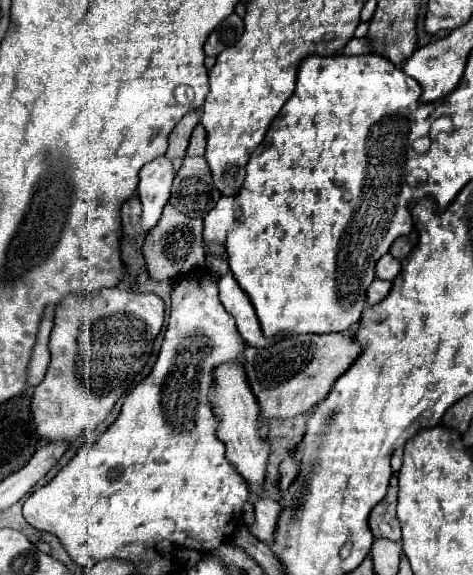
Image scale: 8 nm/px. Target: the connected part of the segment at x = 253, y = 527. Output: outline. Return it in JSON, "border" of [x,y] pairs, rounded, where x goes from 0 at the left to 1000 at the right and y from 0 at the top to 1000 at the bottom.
{"border":[[[548,866],[539,873],[539,904],[522,911],[522,922],[543,932],[543,939],[560,946],[577,946],[577,929],[586,918],[586,904],[594,894],[594,880],[569,866]]]}

